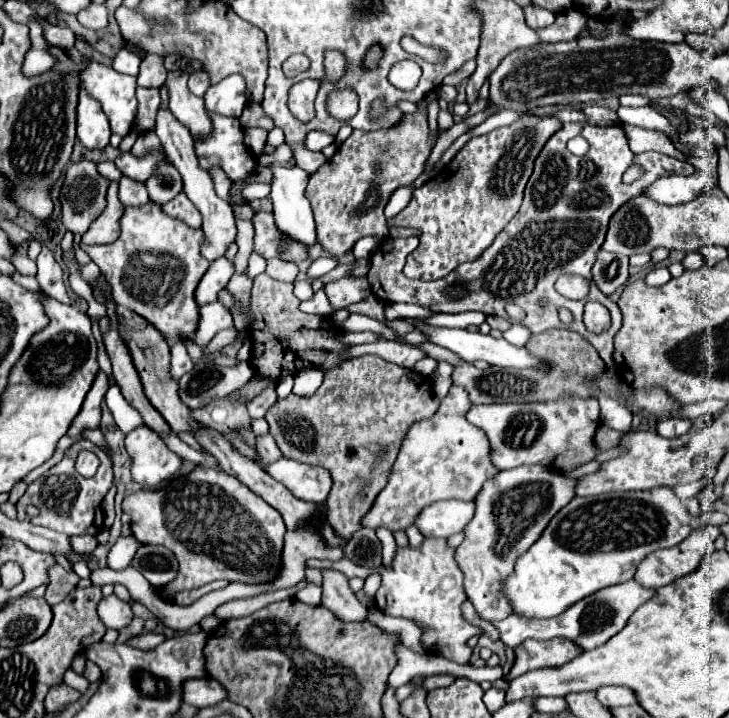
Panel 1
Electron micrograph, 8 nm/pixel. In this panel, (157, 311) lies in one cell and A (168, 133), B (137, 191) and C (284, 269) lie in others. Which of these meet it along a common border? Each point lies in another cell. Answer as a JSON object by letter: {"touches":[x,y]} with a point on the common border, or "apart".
{"A":{"touches":[201,246]},"B":{"touches":[138,206]},"C":"apart"}

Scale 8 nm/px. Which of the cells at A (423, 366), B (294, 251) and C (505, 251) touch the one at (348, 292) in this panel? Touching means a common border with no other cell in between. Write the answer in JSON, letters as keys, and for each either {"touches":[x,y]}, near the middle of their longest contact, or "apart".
{"A":"apart","B":"apart","C":{"touches":[369,284]}}

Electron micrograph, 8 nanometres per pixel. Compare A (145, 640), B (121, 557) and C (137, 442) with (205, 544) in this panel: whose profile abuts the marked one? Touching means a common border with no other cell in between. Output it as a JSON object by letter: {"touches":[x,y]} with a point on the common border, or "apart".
{"A":"apart","B":{"touches":[136,538]},"C":{"touches":[162,484]}}

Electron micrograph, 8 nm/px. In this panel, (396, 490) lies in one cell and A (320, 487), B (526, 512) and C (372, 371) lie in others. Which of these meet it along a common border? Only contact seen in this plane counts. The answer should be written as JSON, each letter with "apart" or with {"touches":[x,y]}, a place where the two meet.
{"A":"apart","B":{"touches":[483,484]},"C":{"touches":[394,462]}}

